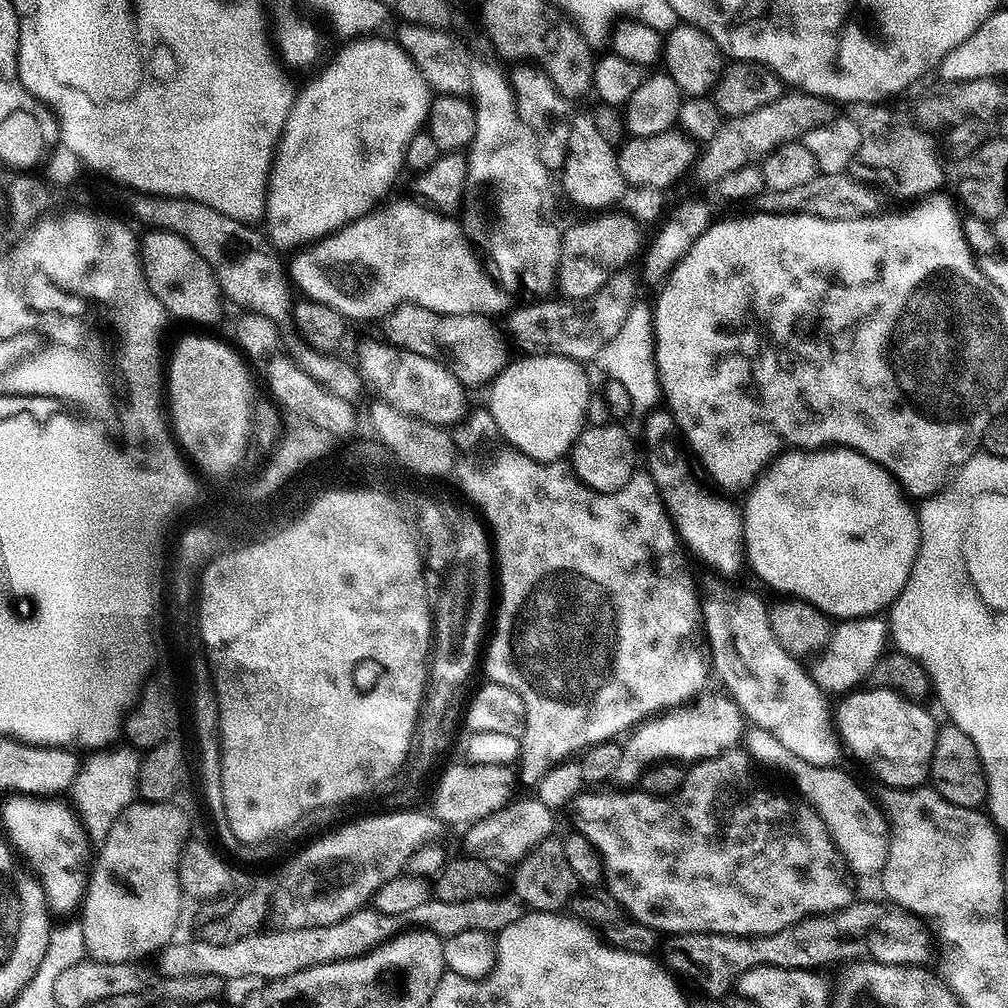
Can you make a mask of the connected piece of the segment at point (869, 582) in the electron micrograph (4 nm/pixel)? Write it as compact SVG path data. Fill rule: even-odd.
M816 446L811 450L784 450L775 459L755 477L754 483L746 492L748 501L742 504L747 567L749 569L752 567L753 574L766 587L773 588L776 592L784 592L780 594L788 598L805 600L806 603L814 605L825 616L835 618L837 621L855 620L862 616L874 616L883 613L892 605L896 596L904 588L904 583L907 582L908 575L912 572L912 566L916 561L916 551L920 545L920 521L917 509L913 505L912 508L908 505L911 503L906 499L892 473L884 465L876 464L863 452L843 446Z

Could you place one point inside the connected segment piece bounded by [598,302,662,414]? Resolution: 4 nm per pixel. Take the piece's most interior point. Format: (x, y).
(629, 358)

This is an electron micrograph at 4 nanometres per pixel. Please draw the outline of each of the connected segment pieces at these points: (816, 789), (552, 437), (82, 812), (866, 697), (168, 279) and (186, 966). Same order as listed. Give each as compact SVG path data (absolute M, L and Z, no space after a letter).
M759 726L747 729L742 744L747 755L757 765L765 764L768 768L781 768L782 771L792 775L793 786L822 818L829 834L832 835L832 841L836 843L836 851L840 853L845 865L851 871L853 868L860 876L873 875L872 877L883 872L884 863L888 860L890 835L888 822L877 801L873 797L872 800L868 797L867 790L850 773L843 772L840 766L821 766L798 759L774 733Z
M523 355L513 364L505 363L487 389L488 413L494 418L500 435L522 454L535 460L564 460L571 453L572 444L580 437L586 424L587 400L590 395L585 365L579 360L558 355Z
M109 746L89 751L83 757L80 771L76 775L74 806L84 825L84 831L92 842L103 842L110 826L114 826L121 812L129 808L138 796L141 753L132 746L120 747Z
M861 687L843 697L840 705L834 708L834 727L841 737L881 776L882 779L894 788L917 788L928 780L930 758L934 754L934 738L938 727L930 713L924 709L923 703L910 700L906 696L895 692L893 688Z
M148 230L139 241L144 277L150 290L162 302L169 317L193 320L196 324L212 324L220 316L222 291L212 267L198 254L185 236L167 230Z
M361 910L334 922L330 926L306 926L305 928L277 927L276 932L253 931L236 940L215 944L203 938L197 938L184 944L171 943L165 947L159 957L160 968L169 977L201 976L214 974L226 982L244 980L249 976L252 982L267 982L286 978L295 972L306 970L310 966L329 964L339 960L349 960L377 948L385 940L397 935L397 917L384 915L375 910Z

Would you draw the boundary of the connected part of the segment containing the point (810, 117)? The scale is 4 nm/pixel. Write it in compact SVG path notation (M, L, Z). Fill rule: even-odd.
M792 90L766 106L758 106L758 110L750 110L750 114L725 119L724 125L721 123L715 129L716 136L707 137L708 145L705 148L703 145L699 155L701 182L714 186L726 174L742 170L742 166L763 161L764 157L769 156L778 146L803 141L804 135L814 130L814 126L822 126L837 119L836 108L837 105L833 101L825 100L823 96L812 96L808 92Z

